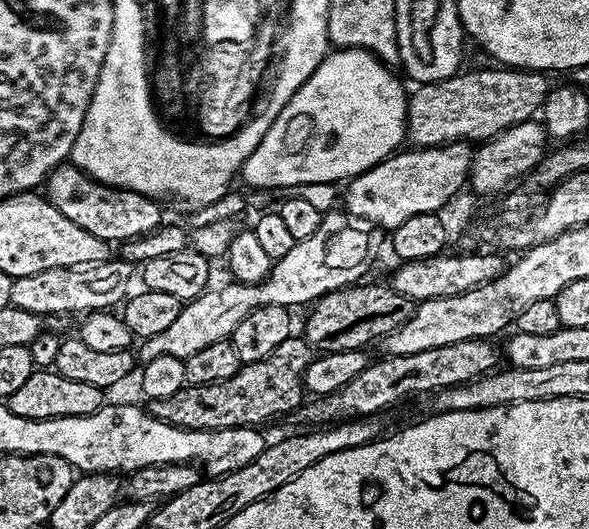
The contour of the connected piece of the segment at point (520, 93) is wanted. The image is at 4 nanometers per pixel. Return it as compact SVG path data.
M492 67L496 68L484 68L481 72L464 70L433 84L421 84L416 93L411 93L410 116L413 121L420 120L421 145L491 140L510 126L533 119L543 109L550 91L549 77L543 71Z

